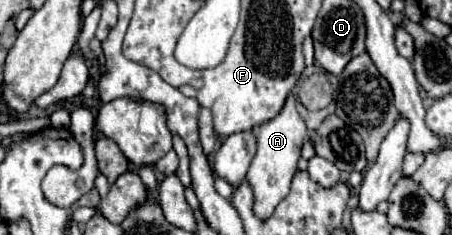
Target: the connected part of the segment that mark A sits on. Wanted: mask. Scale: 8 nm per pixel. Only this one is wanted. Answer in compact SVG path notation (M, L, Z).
M289 95L279 115L257 127L257 153L251 161L247 181L255 193L253 211L261 219L267 219L267 215L271 215L271 211L279 205L279 201L289 193L291 177L297 171L297 161L301 157L301 145L307 137L307 127L295 105L297 105L295 97Z

